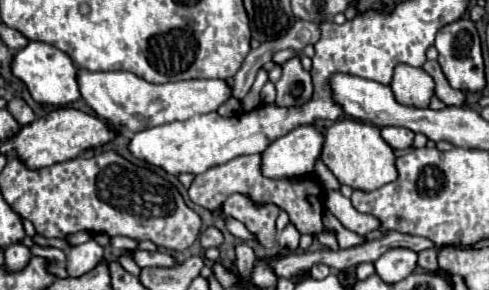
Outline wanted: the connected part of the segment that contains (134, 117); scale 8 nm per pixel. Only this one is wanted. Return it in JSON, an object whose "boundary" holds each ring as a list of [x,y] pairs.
{"boundary":[[[84,68],[78,70],[78,84],[82,98],[100,118],[130,132],[142,132],[146,128],[170,124],[176,120],[190,120],[198,114],[216,110],[230,96],[230,88],[224,80],[180,80],[152,84],[132,72],[88,72]]]}

